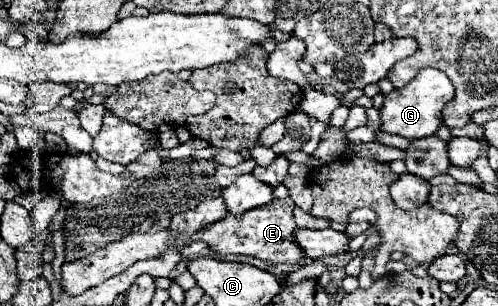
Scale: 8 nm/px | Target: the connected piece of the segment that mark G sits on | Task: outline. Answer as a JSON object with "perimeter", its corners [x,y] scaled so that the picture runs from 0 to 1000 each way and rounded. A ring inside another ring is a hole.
{"perimeter":[[[853,222],[817,281],[797,288],[773,314],[773,340],[761,359],[765,366],[765,425],[813,444],[821,458],[865,444],[886,412],[890,346],[898,346],[898,333],[906,333],[906,320],[914,320],[914,288],[910,288],[906,261],[873,222]]]}

